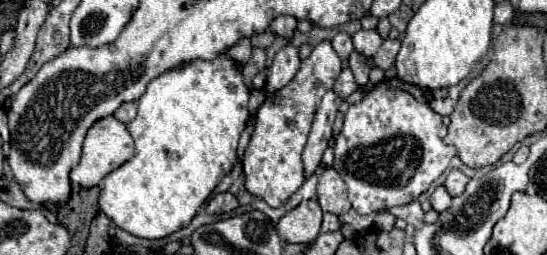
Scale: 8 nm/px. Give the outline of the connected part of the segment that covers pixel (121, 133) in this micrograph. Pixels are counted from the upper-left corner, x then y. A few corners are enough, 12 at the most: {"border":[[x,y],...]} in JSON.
{"border":[[104,116],[88,130],[70,180],[84,188],[134,156],[120,120]]}

